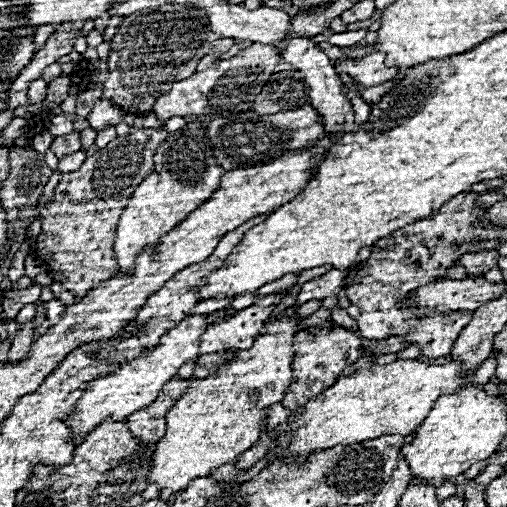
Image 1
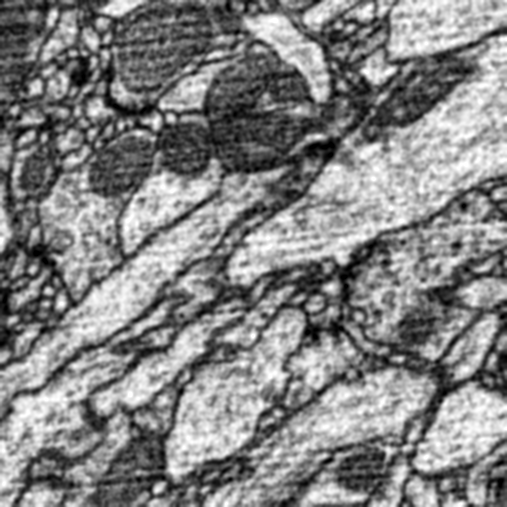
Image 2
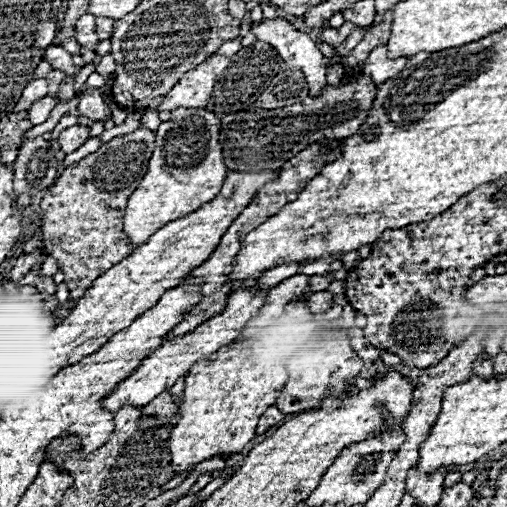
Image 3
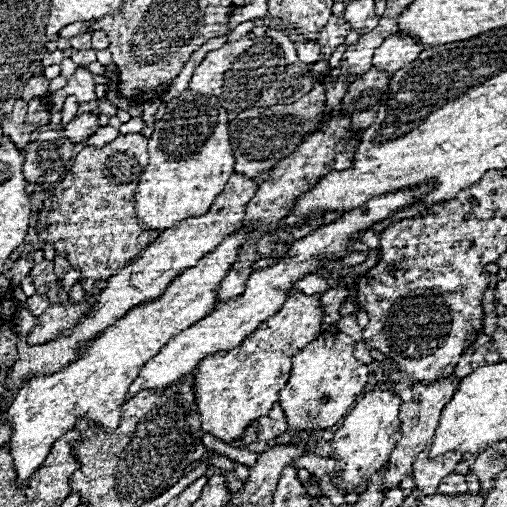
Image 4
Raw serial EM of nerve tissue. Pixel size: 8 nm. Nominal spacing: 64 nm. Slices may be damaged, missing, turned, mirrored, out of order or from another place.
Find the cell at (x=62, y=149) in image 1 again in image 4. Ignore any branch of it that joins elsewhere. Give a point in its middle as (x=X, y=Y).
(x=87, y=125)

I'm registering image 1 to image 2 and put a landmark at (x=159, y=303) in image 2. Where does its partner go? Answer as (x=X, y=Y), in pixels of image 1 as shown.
(x=159, y=303)

